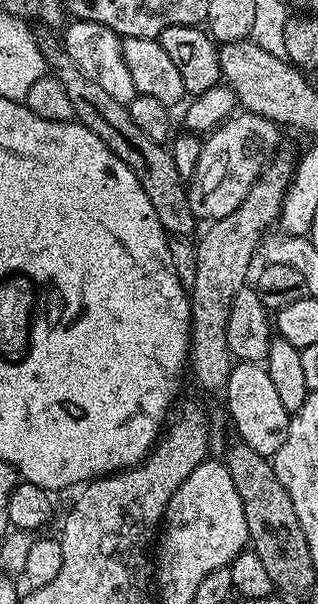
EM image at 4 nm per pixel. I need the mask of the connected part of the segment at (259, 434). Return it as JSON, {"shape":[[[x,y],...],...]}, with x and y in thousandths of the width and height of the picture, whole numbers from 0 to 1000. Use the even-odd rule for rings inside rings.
{"shape":[[[752,599],[730,608],[717,626],[714,682],[733,709],[752,714],[748,727],[808,752],[852,758],[871,745],[884,745],[915,704],[918,684],[896,679],[871,652],[871,639],[858,639],[824,601]]]}

